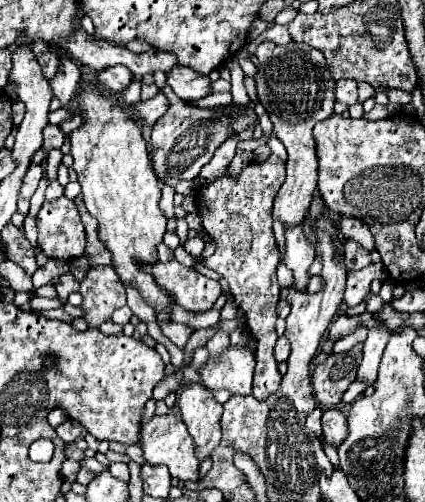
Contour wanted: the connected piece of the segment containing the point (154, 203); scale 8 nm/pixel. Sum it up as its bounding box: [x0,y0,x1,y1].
[70,85,174,323]

